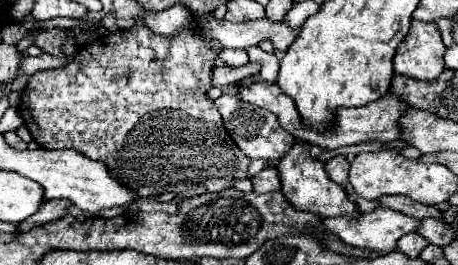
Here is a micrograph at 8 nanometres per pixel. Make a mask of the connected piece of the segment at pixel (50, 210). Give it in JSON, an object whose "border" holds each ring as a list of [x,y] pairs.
{"border":[[[50,199],[50,201],[44,201],[42,207],[38,209],[38,213],[30,215],[26,221],[18,223],[18,231],[24,233],[24,231],[30,231],[32,227],[38,227],[42,223],[48,223],[48,221],[56,221],[56,219],[62,219],[66,215],[66,207],[70,207],[72,203],[66,201],[66,199]]]}

